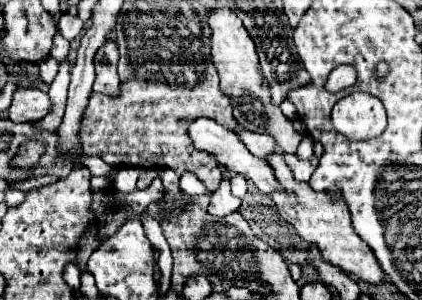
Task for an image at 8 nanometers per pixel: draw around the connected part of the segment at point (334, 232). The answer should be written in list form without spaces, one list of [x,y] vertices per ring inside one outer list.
[[[283,152],[267,154],[265,162],[273,168],[273,174],[283,188],[283,192],[273,192],[269,196],[271,196],[273,204],[277,206],[279,214],[297,230],[297,234],[305,242],[315,244],[329,264],[341,268],[343,272],[351,272],[365,282],[379,284],[385,274],[383,274],[381,266],[375,262],[375,254],[371,252],[371,248],[351,230],[351,220],[347,214],[347,206],[343,206],[343,200],[337,198],[337,202],[331,202],[329,194],[315,192],[315,190],[311,190],[309,184],[297,182],[291,174],[291,168],[283,160]]]

